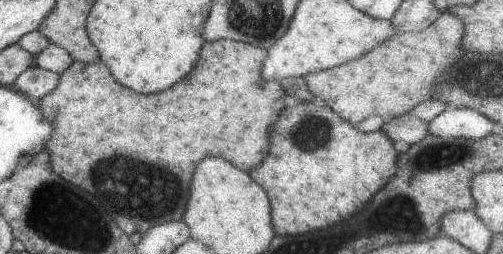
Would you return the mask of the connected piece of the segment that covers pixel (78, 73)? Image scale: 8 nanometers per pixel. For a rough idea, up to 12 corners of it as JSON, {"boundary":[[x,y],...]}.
{"boundary":[[204,41],[148,96],[100,58],[36,102],[50,168],[118,198],[127,235],[184,214],[192,172],[266,156],[265,48]]}

